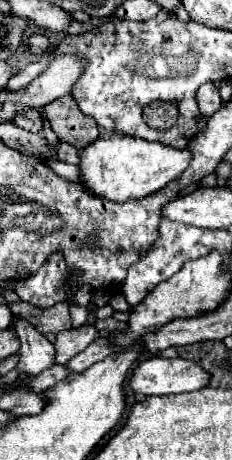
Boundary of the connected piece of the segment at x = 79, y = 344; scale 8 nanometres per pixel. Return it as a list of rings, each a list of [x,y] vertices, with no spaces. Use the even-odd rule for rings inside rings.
[[[91,324],[79,328],[79,330],[71,328],[71,330],[59,332],[57,340],[55,340],[57,364],[67,364],[67,360],[71,360],[81,350],[85,350],[97,336],[99,336],[99,332]]]

